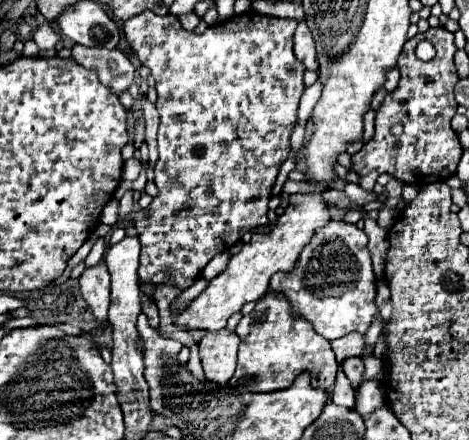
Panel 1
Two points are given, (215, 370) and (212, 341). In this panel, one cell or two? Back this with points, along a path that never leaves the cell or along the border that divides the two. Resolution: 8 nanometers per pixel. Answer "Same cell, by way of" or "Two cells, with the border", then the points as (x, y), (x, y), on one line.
Same cell, by way of (224, 362)

